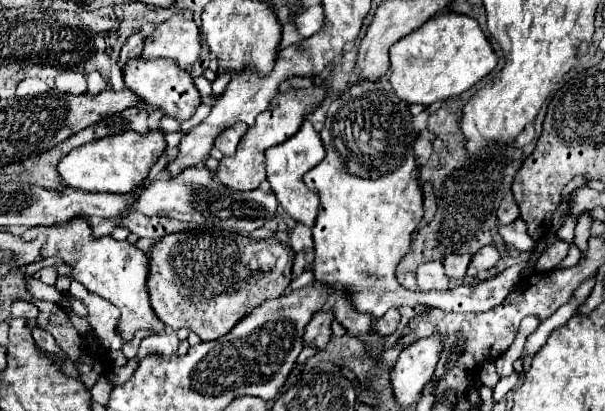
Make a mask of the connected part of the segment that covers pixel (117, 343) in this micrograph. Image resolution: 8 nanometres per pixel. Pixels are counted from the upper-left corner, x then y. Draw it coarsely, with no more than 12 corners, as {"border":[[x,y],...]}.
{"border":[[73,281],[69,293],[87,307],[87,323],[105,349],[121,349],[119,311]]}

